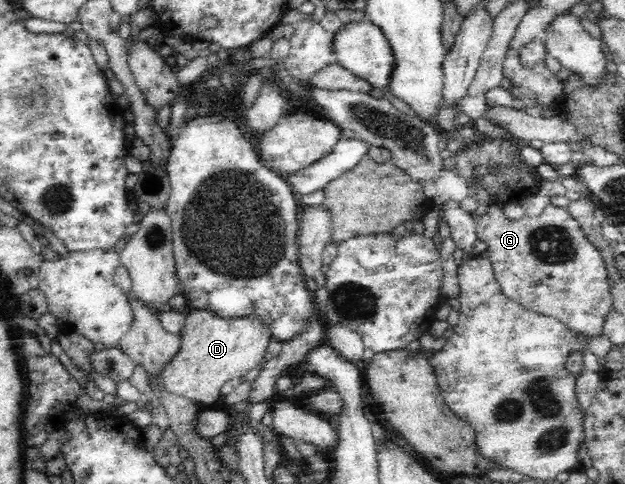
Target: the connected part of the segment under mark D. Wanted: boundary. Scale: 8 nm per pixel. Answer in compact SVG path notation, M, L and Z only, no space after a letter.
M187 307L184 310L185 323L180 331L180 351L177 357L158 375L159 385L166 387L171 393L182 395L201 403L204 407L212 407L219 401L221 389L225 383L235 377L244 376L256 365L263 362L268 343L272 341L272 324L262 316L220 316L210 308Z

